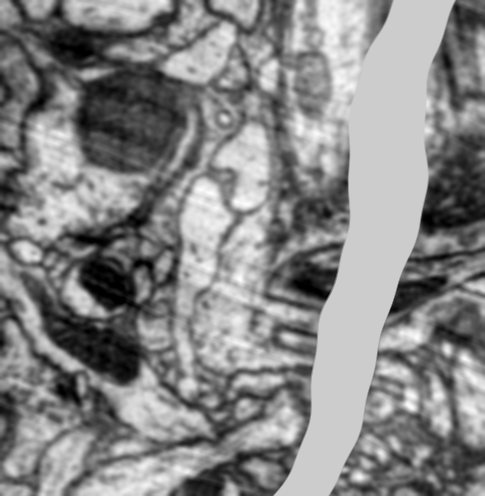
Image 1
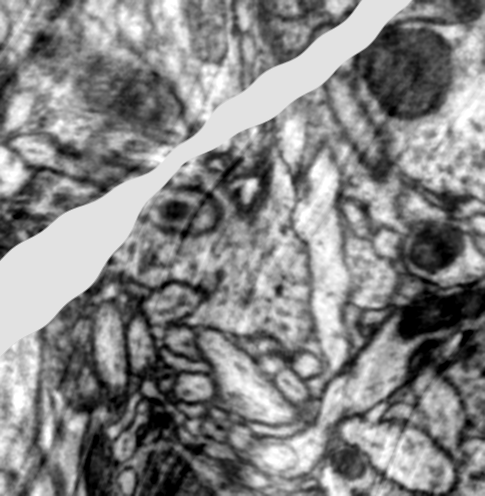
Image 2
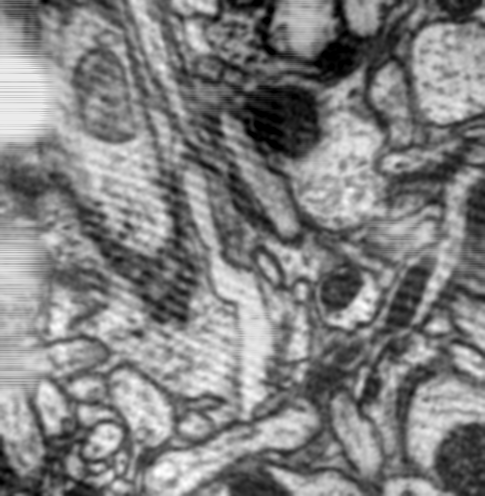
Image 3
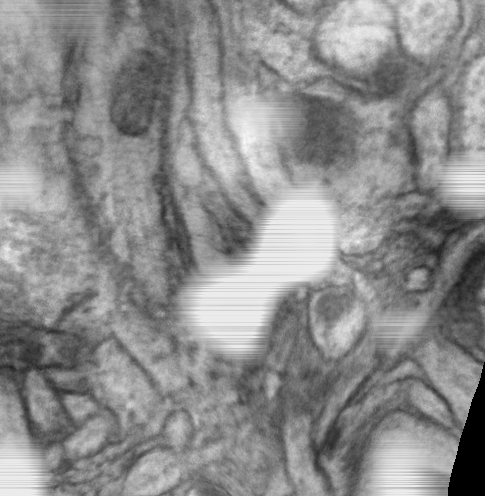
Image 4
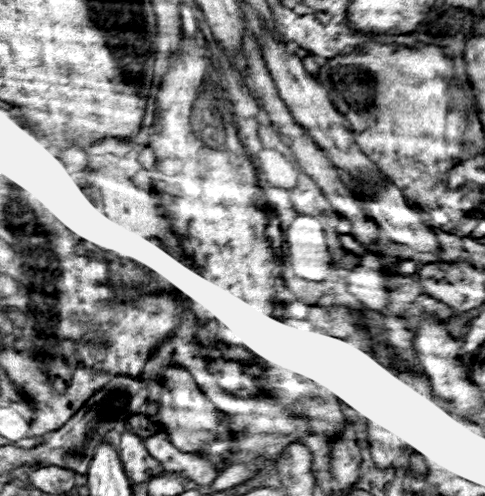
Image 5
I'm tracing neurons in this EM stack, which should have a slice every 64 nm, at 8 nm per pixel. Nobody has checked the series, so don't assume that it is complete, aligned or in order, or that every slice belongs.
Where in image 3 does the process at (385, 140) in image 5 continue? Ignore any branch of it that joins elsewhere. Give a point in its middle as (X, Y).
(317, 133)

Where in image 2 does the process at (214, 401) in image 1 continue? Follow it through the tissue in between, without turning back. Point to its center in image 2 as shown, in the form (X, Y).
(304, 366)

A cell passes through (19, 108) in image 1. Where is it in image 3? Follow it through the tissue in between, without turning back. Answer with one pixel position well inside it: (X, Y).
(390, 81)

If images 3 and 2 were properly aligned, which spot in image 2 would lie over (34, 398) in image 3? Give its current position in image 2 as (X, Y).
(127, 339)

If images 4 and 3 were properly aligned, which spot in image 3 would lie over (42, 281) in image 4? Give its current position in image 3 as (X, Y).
(40, 288)

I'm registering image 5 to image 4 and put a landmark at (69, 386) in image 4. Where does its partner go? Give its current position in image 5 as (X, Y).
(152, 431)

